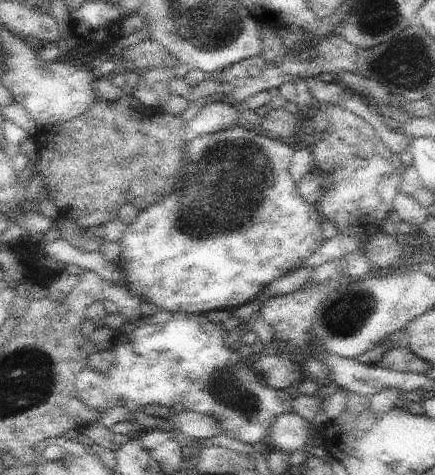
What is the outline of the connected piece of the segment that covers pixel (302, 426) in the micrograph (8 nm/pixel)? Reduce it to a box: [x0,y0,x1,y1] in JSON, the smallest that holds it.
[270,411,311,454]

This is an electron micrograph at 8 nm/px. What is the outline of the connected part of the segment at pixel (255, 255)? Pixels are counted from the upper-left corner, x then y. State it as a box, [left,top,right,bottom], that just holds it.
[119,123,326,315]

